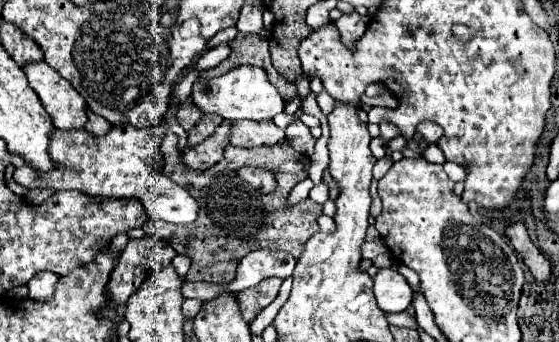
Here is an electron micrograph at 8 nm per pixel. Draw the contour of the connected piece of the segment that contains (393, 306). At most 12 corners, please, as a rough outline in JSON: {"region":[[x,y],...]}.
{"region":[[394,268],[374,278],[382,312],[404,312],[412,288]]}

